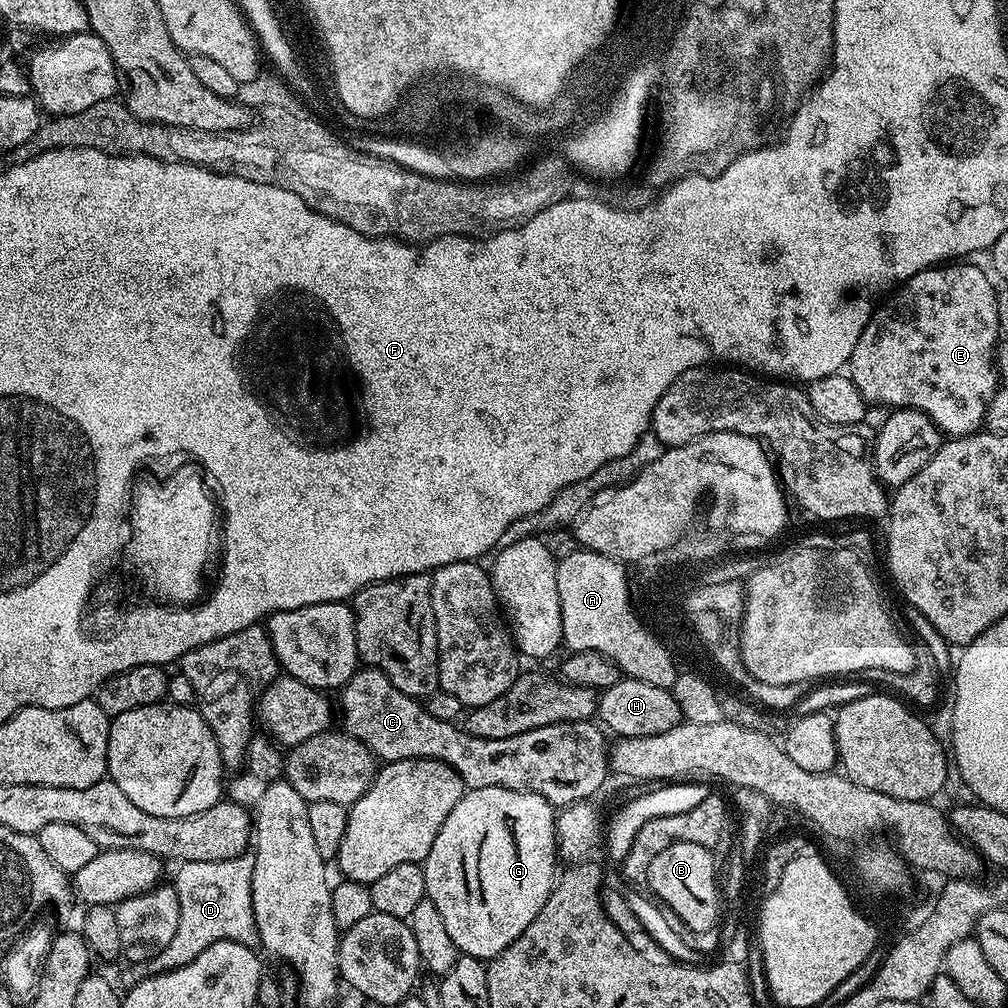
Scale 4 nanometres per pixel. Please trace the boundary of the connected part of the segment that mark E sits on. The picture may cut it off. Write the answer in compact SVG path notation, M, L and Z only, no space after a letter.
M948 262L943 266L927 268L918 274L914 274L910 279L899 285L899 287L879 305L881 308L878 309L877 312L875 309L875 311L869 315L868 325L862 330L862 334L858 338L858 346L854 346L854 354L850 354L846 365L847 375L852 377L854 386L856 386L862 394L865 405L885 404L885 409L888 410L913 408L929 416L933 422L936 423L941 433L948 438L971 436L973 432L977 431L977 429L983 425L984 415L998 387L998 373L994 363L994 353L1002 333L1000 331L1000 319L998 318L998 302L996 301L998 295L997 285L992 285L993 277L989 275L987 271L984 273L978 265L972 263L976 262Z

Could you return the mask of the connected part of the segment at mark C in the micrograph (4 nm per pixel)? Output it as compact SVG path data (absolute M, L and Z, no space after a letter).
M367 666L361 667L344 683L338 696L342 702L343 729L367 746L377 759L387 763L402 760L441 760L460 775L468 788L498 786L506 790L522 790L546 798L546 802L553 806L567 806L591 801L592 795L603 786L604 779L610 776L610 744L609 741L604 741L605 733L601 725L592 720L558 722L510 738L478 738L471 736L455 723L438 722L438 718L431 716L419 699L403 696L385 676Z

